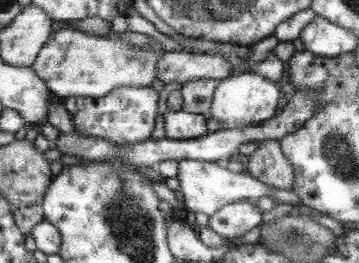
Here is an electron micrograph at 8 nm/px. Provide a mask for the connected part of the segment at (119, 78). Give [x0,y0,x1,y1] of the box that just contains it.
[32,26,164,99]

